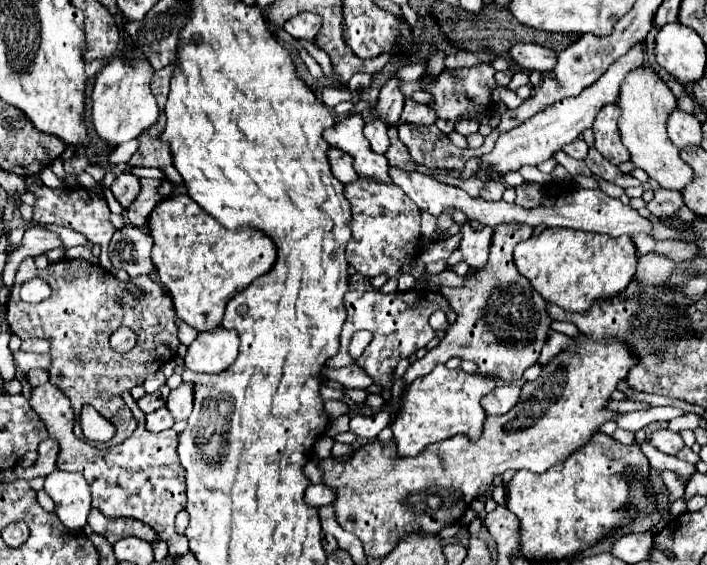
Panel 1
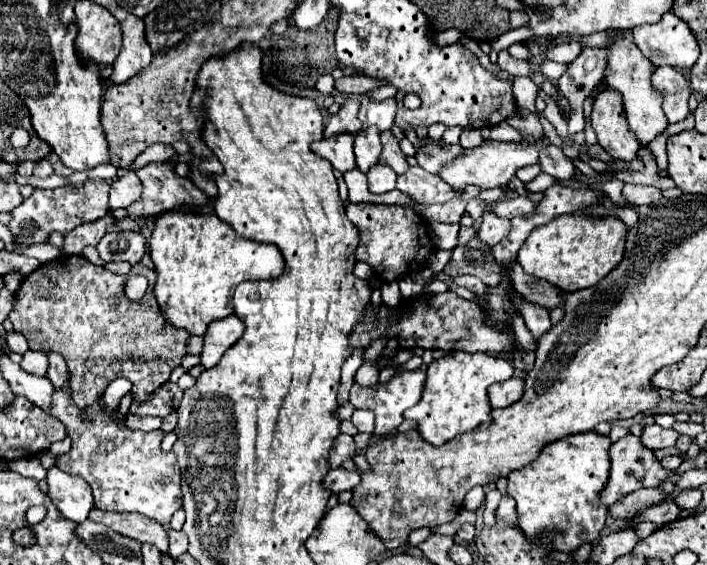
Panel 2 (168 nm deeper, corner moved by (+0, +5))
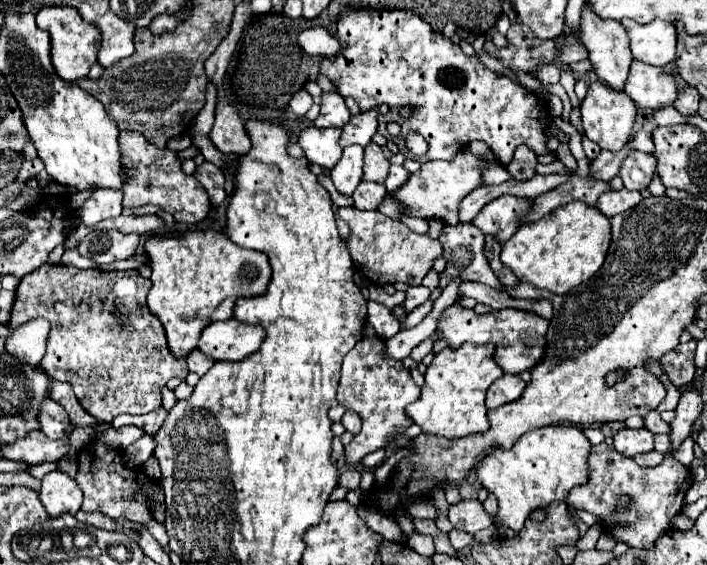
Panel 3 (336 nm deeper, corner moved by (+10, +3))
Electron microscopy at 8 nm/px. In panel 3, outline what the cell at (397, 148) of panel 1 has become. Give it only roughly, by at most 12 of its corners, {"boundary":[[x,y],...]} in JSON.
{"boundary":[[373,141],[365,147],[363,181],[383,183],[389,161]]}

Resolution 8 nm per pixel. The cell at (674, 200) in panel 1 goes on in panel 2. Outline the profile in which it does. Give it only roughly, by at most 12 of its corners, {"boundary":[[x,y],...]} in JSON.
{"boundary":[[625,185],[627,203],[651,205],[663,199],[657,187]]}

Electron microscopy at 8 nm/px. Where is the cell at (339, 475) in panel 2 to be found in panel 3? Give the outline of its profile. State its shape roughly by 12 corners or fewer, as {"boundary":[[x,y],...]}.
{"boundary":[[345,469],[339,475],[339,485],[357,489],[361,473]]}

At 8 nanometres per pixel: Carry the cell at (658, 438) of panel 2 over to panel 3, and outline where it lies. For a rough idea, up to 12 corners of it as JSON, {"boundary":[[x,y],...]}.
{"boundary":[[621,429],[615,449],[627,457],[653,449],[647,429]]}

